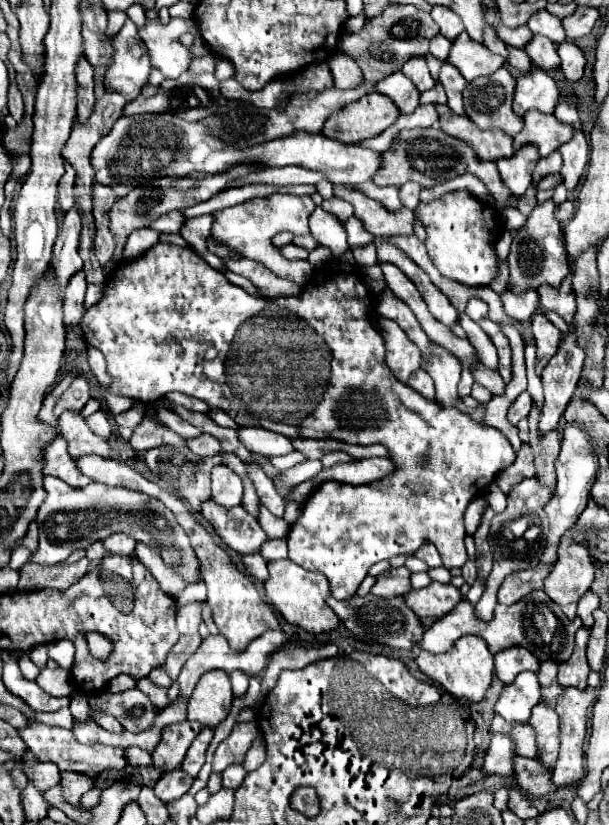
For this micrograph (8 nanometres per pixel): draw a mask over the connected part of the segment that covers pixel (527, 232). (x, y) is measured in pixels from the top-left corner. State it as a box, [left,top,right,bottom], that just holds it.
[509,200,569,294]

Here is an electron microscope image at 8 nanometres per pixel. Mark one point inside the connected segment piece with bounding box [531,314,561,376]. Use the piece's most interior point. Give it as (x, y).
(547, 337)

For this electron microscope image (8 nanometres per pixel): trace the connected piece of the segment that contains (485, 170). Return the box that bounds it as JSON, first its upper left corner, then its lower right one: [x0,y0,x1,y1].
[373,126,511,210]

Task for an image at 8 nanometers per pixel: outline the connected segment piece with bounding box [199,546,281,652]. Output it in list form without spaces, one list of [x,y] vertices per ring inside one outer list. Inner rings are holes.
[[[219,546],[213,548],[213,558],[199,558],[201,560],[201,572],[203,582],[207,584],[207,604],[213,610],[213,620],[219,628],[219,632],[229,640],[233,650],[241,652],[251,640],[261,636],[267,630],[279,630],[279,620],[271,606],[259,596],[253,582],[237,570],[237,566],[229,560],[227,552]]]

